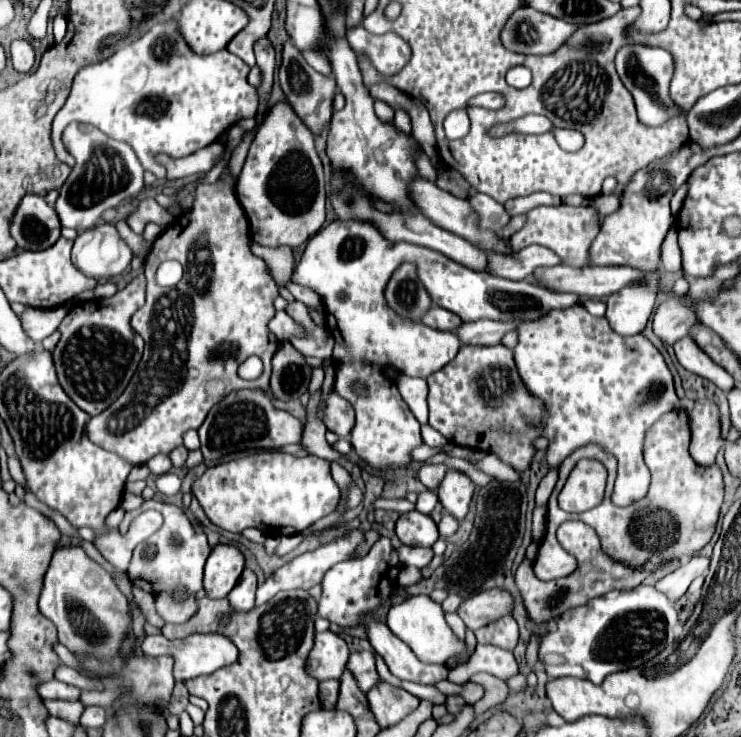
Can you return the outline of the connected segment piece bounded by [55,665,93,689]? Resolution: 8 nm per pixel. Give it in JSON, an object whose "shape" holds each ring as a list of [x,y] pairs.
{"shape":[[[61,665],[57,671],[55,671],[55,679],[63,681],[63,683],[69,683],[69,685],[75,685],[79,689],[93,689],[91,683],[87,683],[75,669],[67,667],[67,665]]]}

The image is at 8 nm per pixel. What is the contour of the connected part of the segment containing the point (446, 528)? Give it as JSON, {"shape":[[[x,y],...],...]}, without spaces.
{"shape":[[[443,515],[441,523],[439,523],[439,533],[441,533],[443,539],[449,539],[449,537],[457,531],[457,527],[459,527],[459,523],[455,523],[455,521],[451,519],[451,515]]]}

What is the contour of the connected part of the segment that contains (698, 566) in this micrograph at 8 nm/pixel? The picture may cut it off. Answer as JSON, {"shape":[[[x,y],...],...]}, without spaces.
{"shape":[[[699,555],[699,557],[693,557],[689,563],[685,563],[685,565],[679,565],[675,571],[671,571],[669,575],[665,575],[661,581],[657,581],[657,589],[661,591],[661,593],[665,593],[671,601],[677,601],[685,591],[687,591],[687,587],[691,585],[691,581],[695,579],[695,577],[699,577],[703,571],[707,571],[707,567],[709,567],[709,557],[703,557],[703,555]]]}

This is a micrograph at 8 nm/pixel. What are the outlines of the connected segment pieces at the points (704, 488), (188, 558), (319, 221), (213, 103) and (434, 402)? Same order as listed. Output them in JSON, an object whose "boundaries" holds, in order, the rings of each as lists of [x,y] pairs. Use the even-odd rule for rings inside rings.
{"boundaries":[[[[681,409],[663,415],[663,419],[659,419],[651,427],[651,431],[647,431],[645,463],[651,471],[651,487],[643,499],[627,507],[617,507],[611,501],[613,481],[617,477],[617,461],[613,459],[613,455],[607,455],[601,447],[583,447],[583,451],[575,451],[575,455],[569,455],[563,461],[563,467],[559,469],[559,479],[547,505],[547,529],[537,551],[537,559],[533,563],[535,577],[541,581],[551,581],[575,571],[577,567],[575,557],[569,555],[555,539],[557,527],[567,519],[577,519],[591,525],[601,539],[601,549],[607,555],[611,555],[613,561],[623,561],[637,571],[657,571],[661,565],[669,561],[681,561],[683,555],[685,559],[691,559],[695,553],[699,553],[711,541],[719,521],[719,509],[723,503],[723,477],[717,465],[703,467],[691,459],[689,437],[691,433],[687,423],[687,413]],[[583,457],[597,459],[605,465],[609,473],[605,499],[599,507],[591,511],[567,513],[557,505],[557,495],[563,489],[575,463]]],[[[149,499],[141,505],[141,509],[157,509],[163,513],[163,525],[159,531],[155,531],[147,541],[139,543],[133,551],[133,559],[131,565],[127,569],[129,579],[139,585],[141,589],[145,589],[147,583],[151,583],[151,593],[161,593],[167,591],[173,595],[173,587],[177,585],[185,585],[189,595],[195,595],[203,585],[203,565],[209,557],[209,543],[207,543],[207,535],[205,533],[195,533],[191,521],[187,519],[185,511],[177,505],[169,505],[169,503],[161,503],[155,499]]],[[[277,103],[259,127],[235,195],[249,219],[251,239],[265,247],[297,247],[313,237],[325,223],[325,175],[315,153],[313,135],[287,103]]],[[[177,19],[157,23],[137,41],[121,47],[111,57],[77,71],[65,107],[53,121],[53,147],[57,159],[75,165],[61,135],[73,123],[91,123],[111,139],[133,147],[145,171],[165,179],[167,171],[155,161],[159,153],[173,159],[187,157],[215,143],[239,119],[255,117],[257,91],[247,83],[249,67],[227,49],[211,55],[191,51],[179,31]]],[[[503,345],[493,347],[461,347],[457,357],[447,363],[443,369],[435,371],[435,375],[427,377],[429,385],[429,425],[437,429],[443,437],[447,437],[455,445],[495,453],[501,461],[511,463],[517,471],[529,467],[535,447],[531,441],[535,439],[535,431],[527,431],[523,427],[523,415],[539,415],[543,411],[541,403],[535,403],[527,391],[523,391],[523,383],[519,383],[519,375],[515,373],[515,361],[511,349]]]]}

